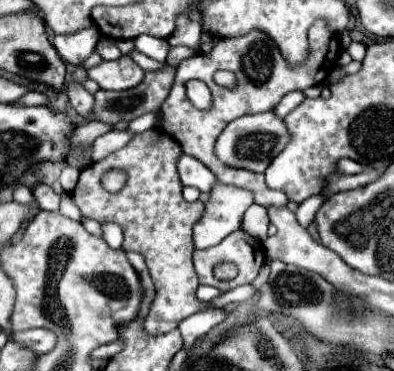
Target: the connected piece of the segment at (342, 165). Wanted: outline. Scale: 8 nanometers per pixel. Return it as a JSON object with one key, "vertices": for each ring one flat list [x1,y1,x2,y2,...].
{"vertices":[[343,159,343,161,339,161,339,171,345,175,355,175,355,173,363,171,363,165,353,159]]}

